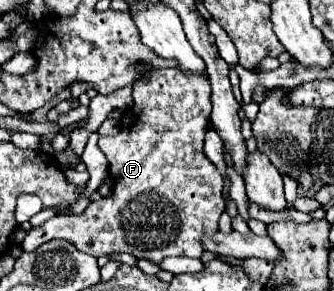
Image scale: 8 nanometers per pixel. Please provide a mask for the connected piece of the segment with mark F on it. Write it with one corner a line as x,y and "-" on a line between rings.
178,68
154,70
148,78
134,82
134,106
124,114
118,136
102,136
100,150
110,162
112,194
90,206
80,216
52,216
44,224
32,228
20,244
24,252
36,250
50,240
66,240
78,250
92,256
106,256
112,252
126,252
136,258
146,258
158,264
166,256
202,256
202,234
214,234
218,218
226,210
222,198
224,180
218,168
204,154
204,136
210,126
210,84
204,76
184,76

